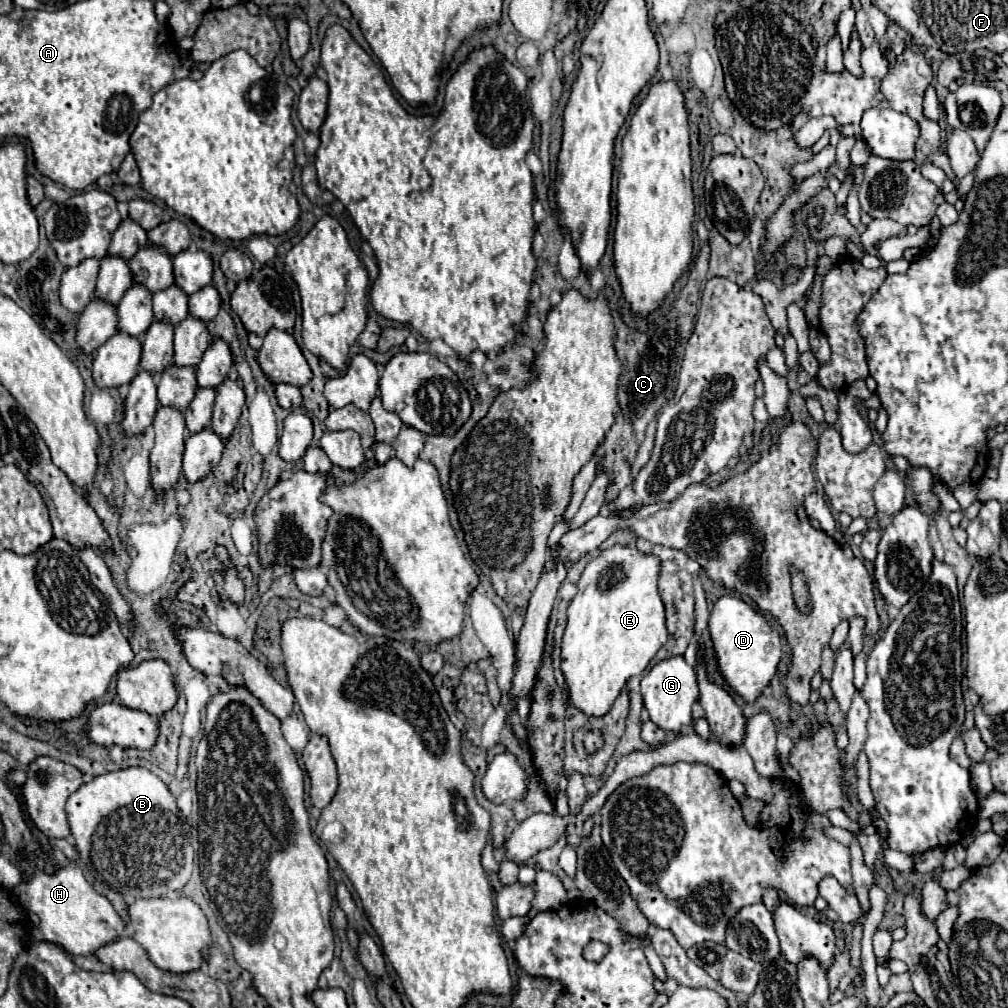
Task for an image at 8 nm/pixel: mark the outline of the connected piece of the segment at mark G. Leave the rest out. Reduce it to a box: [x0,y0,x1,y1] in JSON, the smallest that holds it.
[641,656,699,734]

